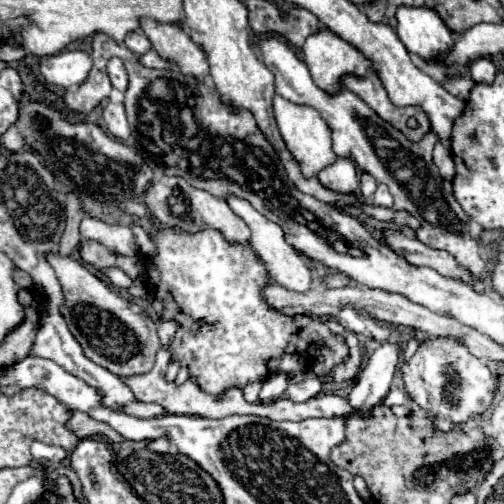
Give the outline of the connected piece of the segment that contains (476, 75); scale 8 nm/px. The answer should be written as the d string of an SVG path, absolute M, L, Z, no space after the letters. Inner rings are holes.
M480 58L480 60L474 60L470 64L470 76L474 82L484 82L484 84L492 84L494 82L494 76L496 76L496 66L492 60L488 58Z

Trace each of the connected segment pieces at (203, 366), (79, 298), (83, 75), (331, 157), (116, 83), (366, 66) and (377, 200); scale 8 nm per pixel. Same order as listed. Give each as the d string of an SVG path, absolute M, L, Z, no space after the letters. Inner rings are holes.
M176 226L154 228L150 240L156 244L158 254L152 256L148 264L152 264L160 274L158 286L154 286L152 290L148 288L150 302L160 300L164 304L162 320L174 320L178 324L178 330L168 346L170 360L176 360L180 362L180 366L188 368L188 378L200 390L208 392L210 396L222 396L224 390L228 388L244 390L248 382L264 382L274 374L286 374L288 384L302 382L308 374L314 374L324 384L324 382L334 380L332 368L348 360L350 350L348 350L346 340L342 336L332 334L330 328L326 326L330 316L322 314L320 320L306 314L288 316L272 308L262 298L262 290L268 286L270 276L268 276L268 270L264 268L264 262L256 256L250 244L228 244L228 240L224 240L224 236L216 232L214 228L204 228L190 234ZM188 324L194 324L196 332L188 330ZM314 362L324 364L324 374L316 374L312 370Z
M48 252L46 260L54 268L56 278L62 286L64 304L60 308L60 314L66 318L66 324L82 346L84 354L116 376L150 372L158 352L156 322L148 318L140 306L110 290L80 260L72 256L60 256L58 252Z
M82 50L60 52L40 60L40 74L44 76L44 80L48 84L64 88L80 86L88 78L90 70L92 70L92 58Z
M276 94L274 96L274 114L276 114L280 134L282 134L284 142L286 142L286 146L288 146L288 150L292 152L292 156L300 164L304 176L318 174L322 168L326 168L328 164L332 164L338 158L334 154L334 150L332 150L330 128L314 108L304 106L304 104L294 104L294 102L286 100L286 98L282 98L280 94Z
M110 58L108 62L108 76L114 88L118 88L120 92L124 92L128 88L128 74L124 68L124 62L120 58Z
M320 28L316 34L308 36L302 52L312 78L328 92L342 86L340 76L348 72L364 76L368 70L372 70L372 62L364 58L360 50L340 36L334 36L334 32L328 28Z
M378 184L378 190L374 194L374 204L376 206L392 206L392 194L388 192L388 186L386 184Z

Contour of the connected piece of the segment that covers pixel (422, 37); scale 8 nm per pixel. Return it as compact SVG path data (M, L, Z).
M400 6L396 10L396 18L396 34L408 52L430 60L452 50L452 32L434 8Z

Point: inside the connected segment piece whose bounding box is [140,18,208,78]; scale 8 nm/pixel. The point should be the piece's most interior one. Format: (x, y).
(172, 41)

